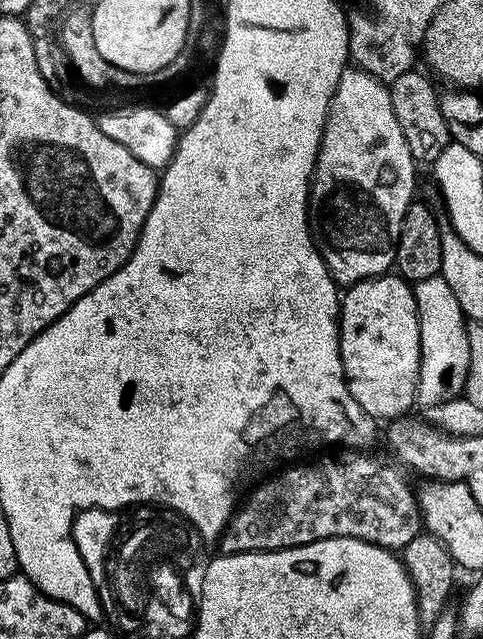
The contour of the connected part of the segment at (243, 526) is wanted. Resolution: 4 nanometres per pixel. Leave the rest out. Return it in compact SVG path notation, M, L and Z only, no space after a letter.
M332 451L329 453L332 453L329 457L320 457L317 461L305 460L303 463L289 464L275 475L261 480L239 502L236 512L232 514L227 527L220 534L219 552L224 555L273 553L279 549L302 547L331 537L362 539L383 549L404 550L406 543L410 543L410 539L414 539L422 531L420 502L414 489L408 486L407 479L394 466L371 457L371 452Z

